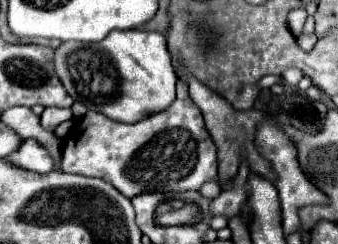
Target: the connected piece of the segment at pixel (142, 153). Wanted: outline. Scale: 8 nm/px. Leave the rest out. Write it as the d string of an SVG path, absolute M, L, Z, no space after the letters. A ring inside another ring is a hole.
M182 78L176 84L176 100L166 110L140 122L124 124L88 110L86 116L74 124L62 148L62 172L102 178L130 200L144 192L182 194L200 190L204 182L218 176L216 146Z

